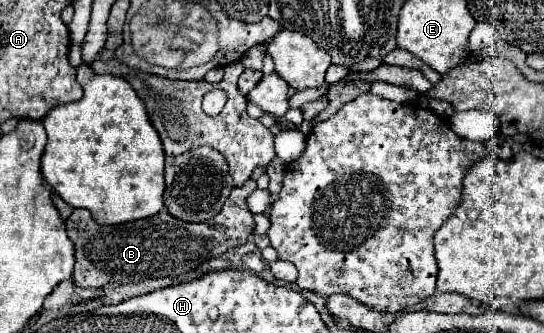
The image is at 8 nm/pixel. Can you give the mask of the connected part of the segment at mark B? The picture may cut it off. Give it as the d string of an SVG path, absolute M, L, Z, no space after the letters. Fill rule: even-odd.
M254 180L232 188L222 212L208 222L190 224L176 220L168 212L160 212L146 220L134 220L118 226L100 226L88 210L74 210L66 220L68 238L76 248L74 282L80 288L114 288L120 284L140 282L146 278L178 276L198 268L204 260L224 254L226 250L246 244L254 232L254 216L246 206L246 198L256 190Z

